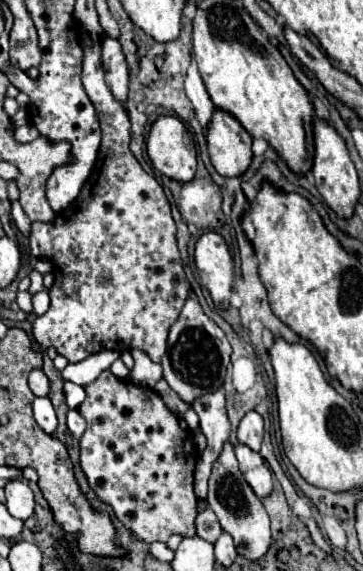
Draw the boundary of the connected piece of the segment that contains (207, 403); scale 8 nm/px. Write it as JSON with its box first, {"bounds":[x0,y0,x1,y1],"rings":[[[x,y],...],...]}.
{"bounds":[193,389,229,501],"rings":[[[219,389],[215,393],[203,395],[193,403],[195,413],[199,415],[201,433],[207,437],[205,451],[199,453],[197,467],[195,467],[195,495],[205,501],[207,499],[207,479],[211,475],[213,463],[217,461],[223,445],[229,441],[229,419],[225,411],[225,391]]]}

